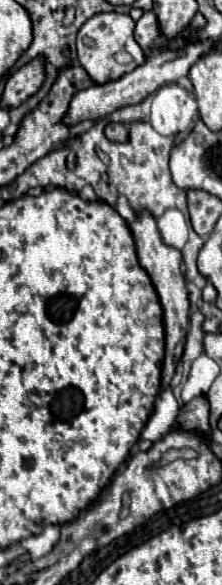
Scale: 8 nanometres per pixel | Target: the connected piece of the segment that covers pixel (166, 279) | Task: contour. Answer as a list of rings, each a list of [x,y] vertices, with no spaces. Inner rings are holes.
[[[142,212],[136,216],[136,220],[130,224],[130,230],[134,234],[134,242],[136,242],[136,252],[138,252],[138,260],[140,266],[148,272],[148,276],[152,278],[152,284],[158,292],[160,304],[162,304],[162,312],[164,312],[164,330],[166,330],[166,356],[162,362],[162,390],[166,390],[170,386],[170,380],[176,372],[176,366],[184,354],[184,344],[186,344],[186,334],[188,334],[188,326],[190,326],[190,302],[188,302],[188,292],[186,292],[186,282],[180,270],[182,264],[182,254],[176,248],[170,248],[162,242],[160,232],[156,228],[156,220]]]

